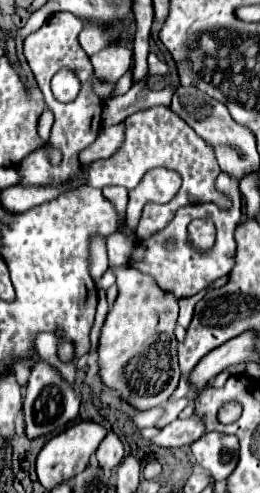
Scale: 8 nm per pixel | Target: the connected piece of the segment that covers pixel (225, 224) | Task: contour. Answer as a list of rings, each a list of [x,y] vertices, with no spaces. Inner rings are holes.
[[[224,172],[216,178],[216,188],[222,190],[222,194],[226,194],[232,200],[230,210],[214,206],[214,202],[206,202],[206,206],[202,206],[202,204],[182,206],[182,208],[178,208],[174,220],[160,234],[152,236],[150,240],[136,238],[136,246],[130,256],[130,266],[152,276],[164,292],[172,292],[176,298],[188,298],[188,296],[208,288],[208,284],[212,280],[216,280],[220,276],[228,276],[230,270],[234,268],[234,256],[236,256],[234,230],[241,221],[243,196],[239,189],[239,180],[234,180],[234,176],[224,174]],[[204,216],[214,220],[214,224],[216,224],[216,246],[206,254],[198,254],[188,243],[187,226],[194,218],[204,218]],[[168,240],[174,240],[174,250],[164,248],[164,242],[168,242]]]

